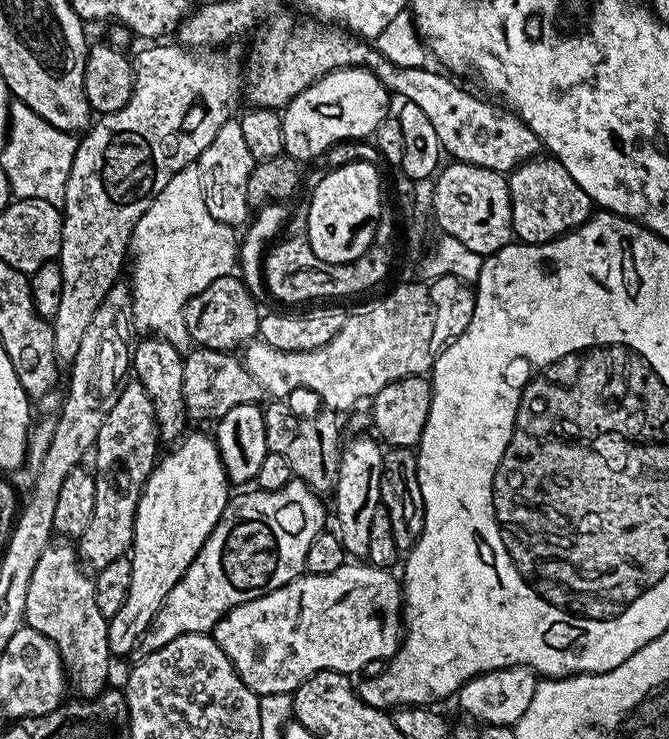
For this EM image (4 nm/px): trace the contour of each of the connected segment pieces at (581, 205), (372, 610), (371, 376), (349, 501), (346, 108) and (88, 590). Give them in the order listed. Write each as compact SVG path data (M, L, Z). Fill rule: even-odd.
M533 158L507 173L512 235L521 244L545 244L581 228L594 211L590 194L570 178L570 170L554 158Z
M346 562L341 568L334 570L334 574L318 574L317 576L301 574L298 579L292 580L286 586L282 586L262 598L254 598L250 602L242 602L242 606L231 608L228 615L223 616L216 623L216 627L212 629L210 635L218 642L218 646L222 646L222 654L226 654L226 658L230 658L230 662L236 673L242 678L242 682L246 682L248 689L259 697L283 692L291 694L296 691L299 684L306 682L306 678L319 672L363 673L365 666L370 662L391 660L402 643L402 584L397 577L395 580L391 576L392 574L389 569L376 568L367 562Z
M444 276L421 283L400 284L393 292L386 293L381 300L372 300L357 312L349 311L345 315L342 330L338 330L338 334L334 334L334 338L330 338L326 346L318 346L318 350L291 352L278 350L263 342L249 343L242 352L246 370L254 374L261 389L267 395L269 392L272 398L288 398L291 392L305 388L324 403L321 405L325 409L337 414L343 414L347 408L354 407L359 400L367 401L376 396L378 390L382 390L382 386L398 378L431 373L441 352L458 339L462 330L466 330L466 326L470 326L476 294L467 283L457 277Z
M371 435L369 436L360 436L357 440L352 440L349 444L347 441L343 445L334 489L334 497L336 496L334 531L339 536L345 553L352 558L367 557L370 550L370 526L374 519L374 510L381 507L380 491L382 490L384 452L381 445Z
M339 68L326 74L302 90L302 94L298 94L298 98L283 109L285 153L298 161L307 162L322 155L331 144L371 137L384 117L389 115L388 100L388 89L368 68Z
M68 542L49 544L46 550L42 550L42 558L38 558L30 574L24 624L38 630L38 634L50 638L56 645L60 661L67 669L67 683L71 691L72 688L76 691L77 697L98 696L109 687L108 622L109 617L104 616L102 610L98 610L98 602L94 602L94 579L82 567L77 549Z

